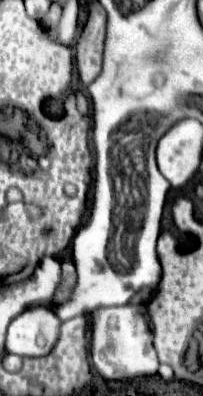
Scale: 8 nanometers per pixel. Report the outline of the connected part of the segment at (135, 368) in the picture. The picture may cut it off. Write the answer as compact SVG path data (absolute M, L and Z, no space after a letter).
M144 305L104 307L92 313L92 367L104 379L134 379L156 375L158 357Z

